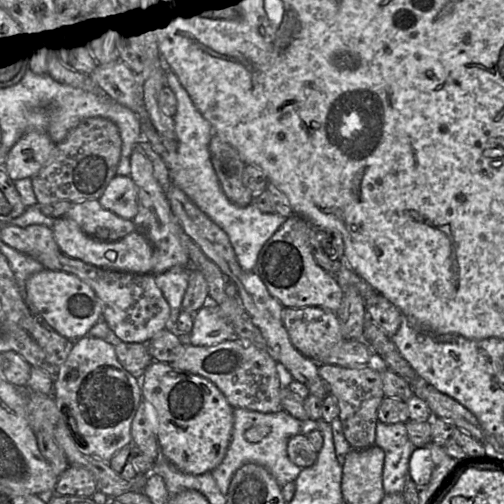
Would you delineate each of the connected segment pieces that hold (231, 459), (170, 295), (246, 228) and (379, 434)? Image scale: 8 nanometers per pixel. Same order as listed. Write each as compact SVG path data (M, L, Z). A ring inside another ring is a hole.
M236 408L233 412L234 425L231 441L223 461L211 471L222 494L226 495L234 473L243 465L253 463L264 467L282 488L289 482L295 482L302 468L292 463L287 455L288 441L301 434L301 421L289 415L285 410L276 413L261 413L243 408ZM266 426L270 432L258 442L245 439L245 432L253 427Z
M174 267L166 272L154 275L156 285L162 291L170 307L170 317L166 328L179 334L176 331L176 322L181 313L181 304L188 288L190 268Z
M168 68L166 85L175 93L177 99L177 112L173 117L177 150L174 153L168 152L156 129L145 119L142 120L142 135L151 145L153 151L160 155L165 162L172 184L181 189L201 211L226 232L239 265L244 271L252 272L255 269L262 247L287 218L277 212L264 213L254 204L240 207L227 198L210 158L209 143L213 135L211 124L196 107L186 89L181 85L177 75Z
M378 421L374 445L384 451L384 492L402 493L407 480L410 456L415 449L408 438L405 423L384 424Z

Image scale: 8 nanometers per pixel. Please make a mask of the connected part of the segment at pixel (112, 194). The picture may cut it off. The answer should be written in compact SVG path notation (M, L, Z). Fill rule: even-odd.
M116 175L98 201L103 208L126 220L133 220L138 212L137 188L130 176Z

